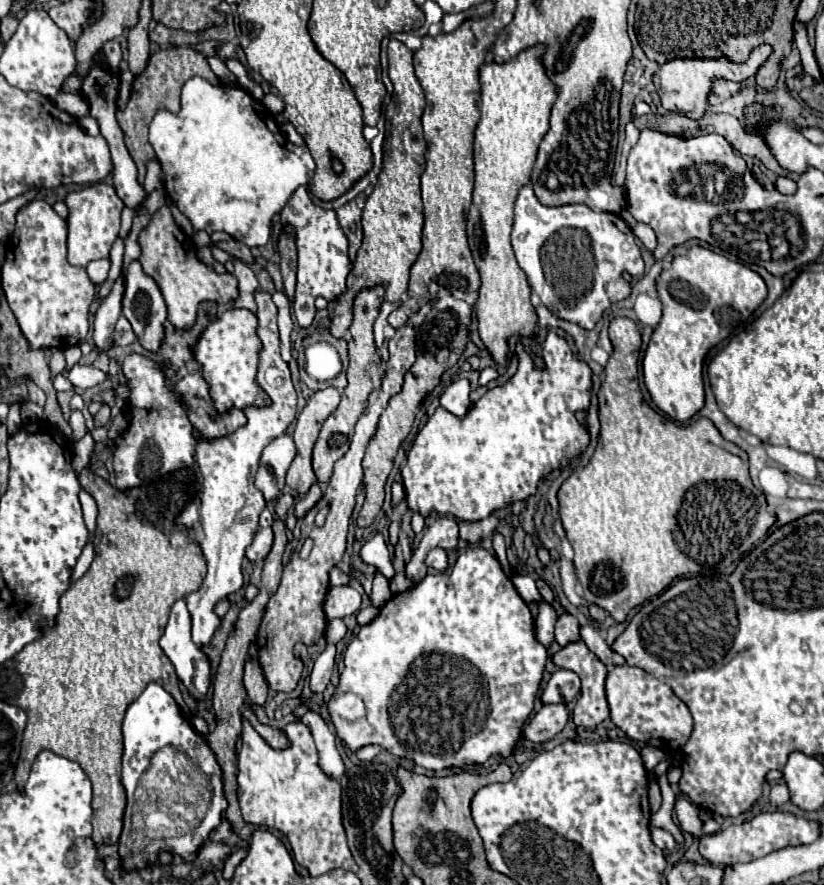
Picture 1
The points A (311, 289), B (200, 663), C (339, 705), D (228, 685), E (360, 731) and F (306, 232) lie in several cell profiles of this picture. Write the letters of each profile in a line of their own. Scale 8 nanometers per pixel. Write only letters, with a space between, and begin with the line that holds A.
A F
B
C E
D

